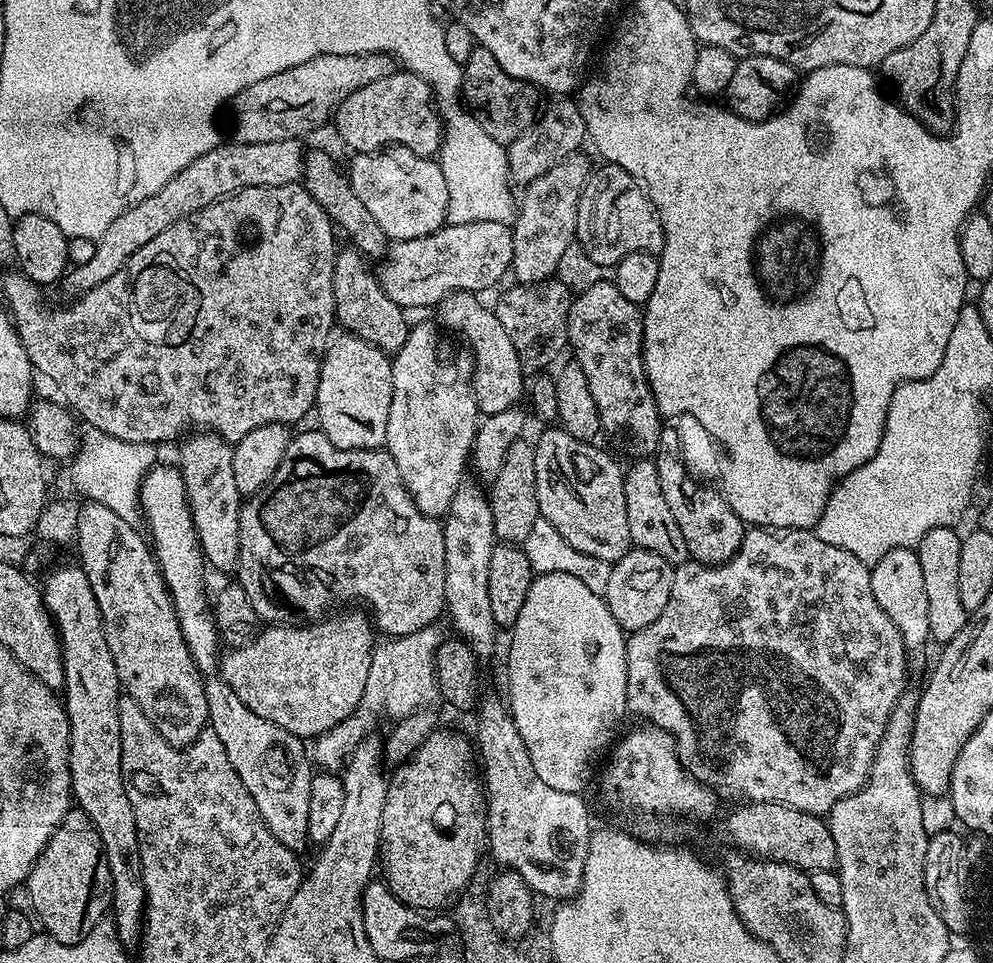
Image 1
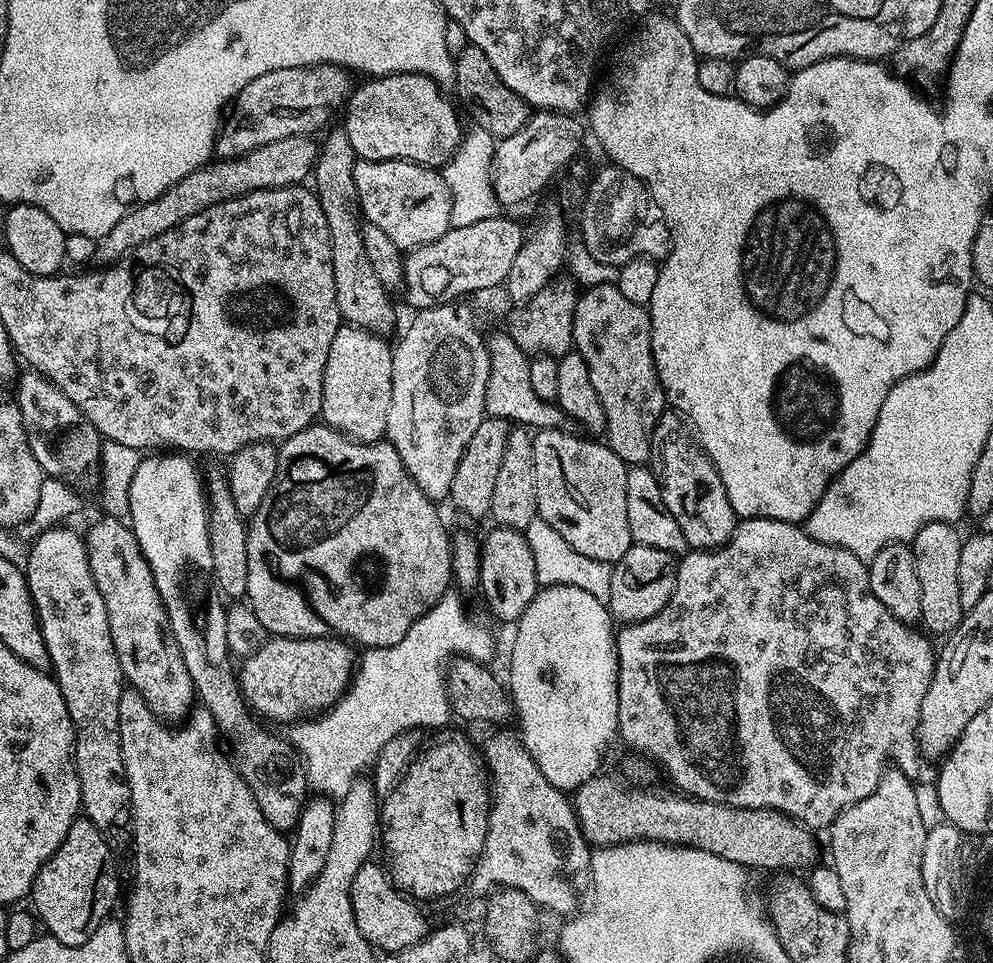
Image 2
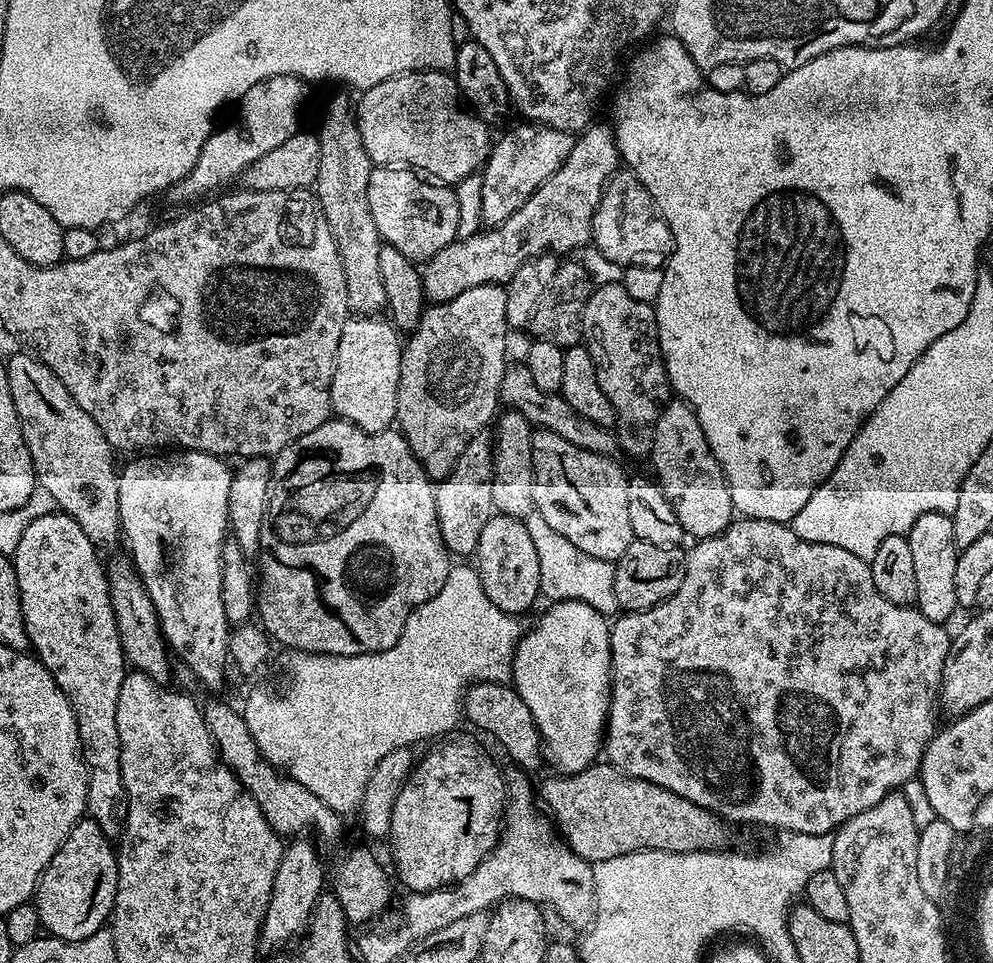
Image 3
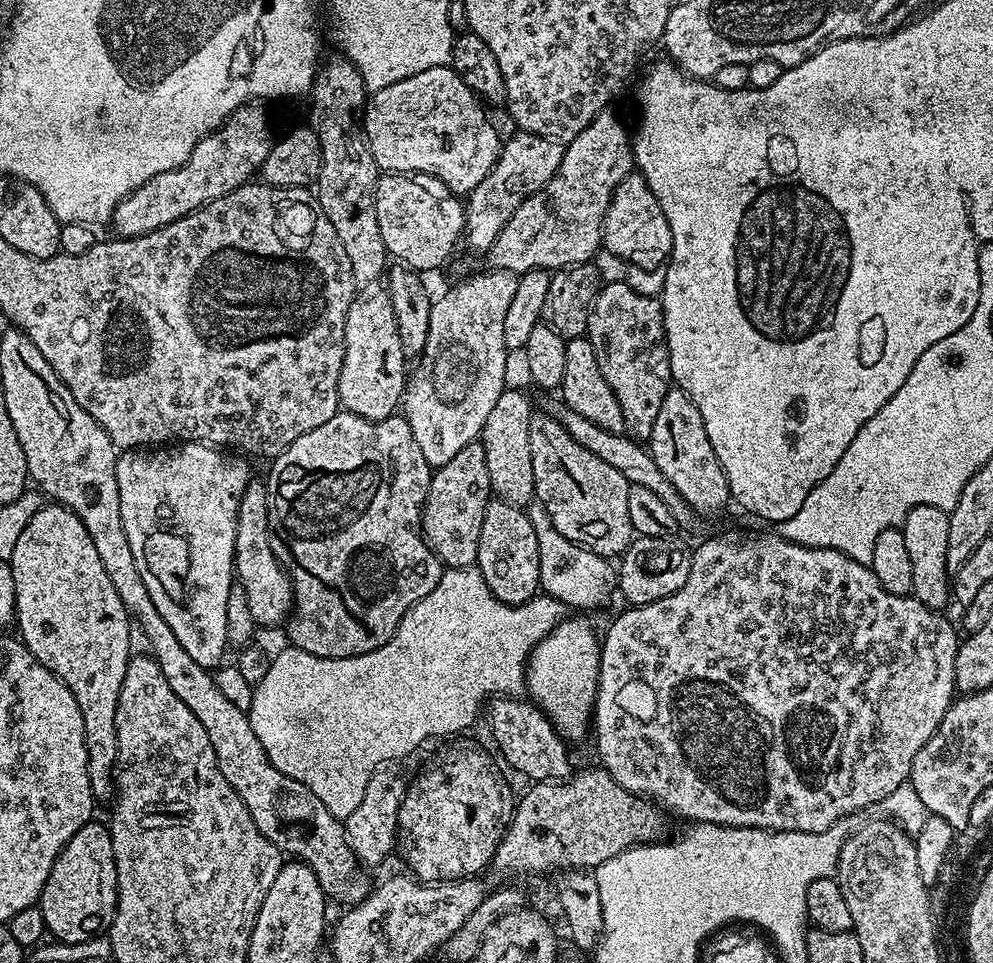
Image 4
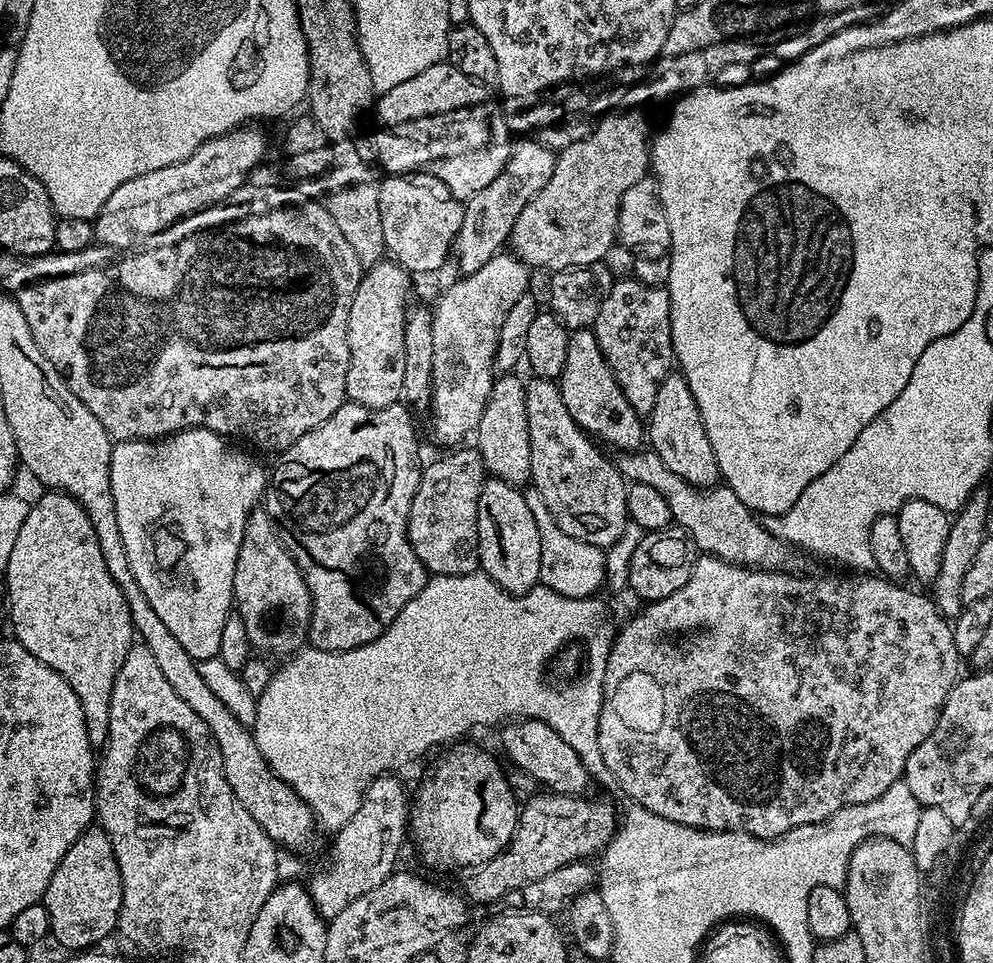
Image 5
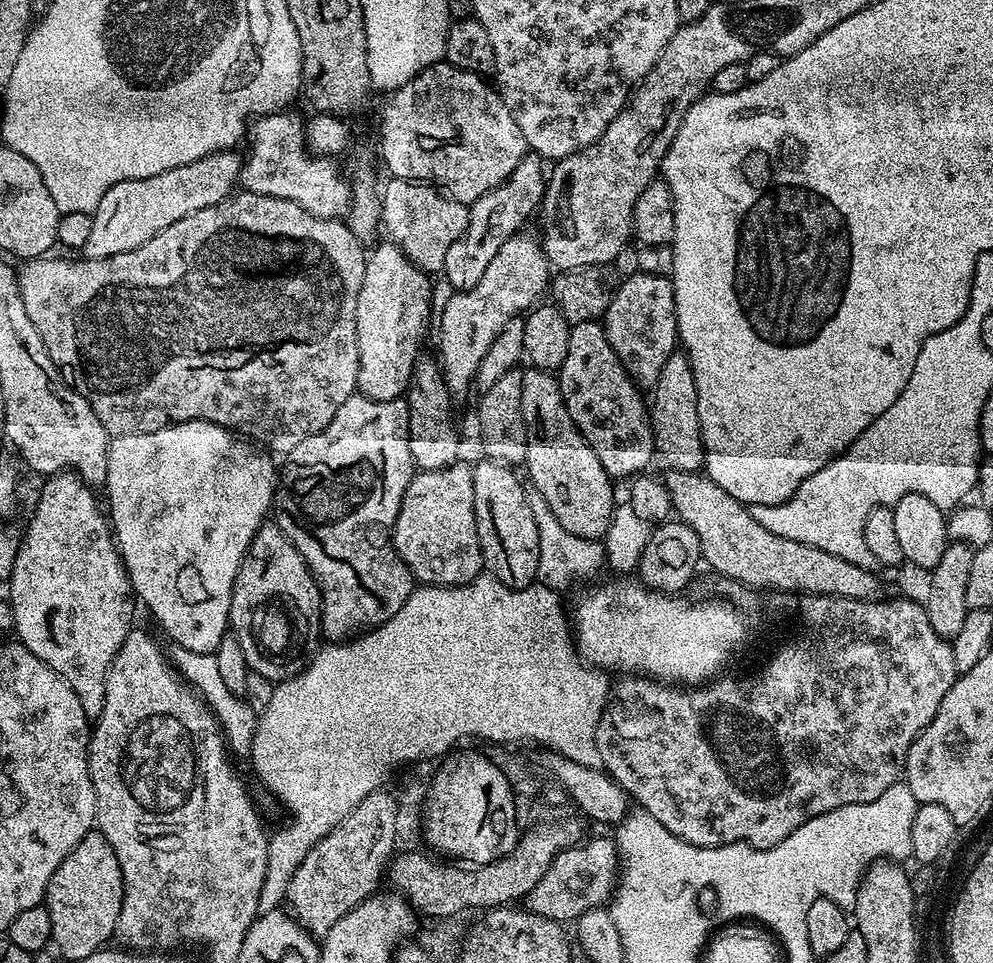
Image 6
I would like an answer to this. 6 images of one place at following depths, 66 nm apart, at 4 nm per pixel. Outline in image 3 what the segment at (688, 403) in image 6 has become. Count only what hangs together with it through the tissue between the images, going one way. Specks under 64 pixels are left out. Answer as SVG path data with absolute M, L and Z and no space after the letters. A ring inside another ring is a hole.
M673 398L662 410L654 430L650 463L656 471L655 479L666 499L672 501L674 514L689 537L705 540L725 532L731 526L734 509L728 480L724 477L718 458L706 442L706 434L694 410L684 400Z

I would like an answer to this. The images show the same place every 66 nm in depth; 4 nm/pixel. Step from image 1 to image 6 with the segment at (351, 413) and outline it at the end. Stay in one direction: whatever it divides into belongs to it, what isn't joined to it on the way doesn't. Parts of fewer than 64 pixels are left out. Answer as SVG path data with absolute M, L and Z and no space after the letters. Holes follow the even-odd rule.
M377 243L377 248L367 253L362 290L358 290L356 387L359 395L371 400L399 400L408 391L414 362L421 355L424 327L432 312L432 284L429 273L415 268L398 245L383 243Z

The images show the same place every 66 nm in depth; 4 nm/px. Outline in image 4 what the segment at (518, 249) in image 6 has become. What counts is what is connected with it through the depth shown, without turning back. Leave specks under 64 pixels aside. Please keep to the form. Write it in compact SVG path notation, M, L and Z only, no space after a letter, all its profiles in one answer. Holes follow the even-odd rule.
M487 271L433 299L426 350L415 361L416 369L411 369L404 386L402 415L414 430L422 458L433 470L446 466L462 446L479 437L490 409L506 387L510 349L504 341L504 323L518 276Z

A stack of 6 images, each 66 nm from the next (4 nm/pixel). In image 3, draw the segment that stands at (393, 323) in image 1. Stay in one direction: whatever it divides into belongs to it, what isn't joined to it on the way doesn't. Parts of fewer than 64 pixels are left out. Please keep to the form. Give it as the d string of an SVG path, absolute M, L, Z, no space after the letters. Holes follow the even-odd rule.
M336 96L324 108L324 121L318 129L321 162L314 183L316 200L326 214L326 222L332 227L334 242L342 258L342 274L346 274L346 298L348 307L356 314L380 314L387 309L386 290L382 286L382 273L378 271L378 250L382 243L378 226L370 214L370 202L366 198L366 186L374 167L362 146L358 134L353 101Z

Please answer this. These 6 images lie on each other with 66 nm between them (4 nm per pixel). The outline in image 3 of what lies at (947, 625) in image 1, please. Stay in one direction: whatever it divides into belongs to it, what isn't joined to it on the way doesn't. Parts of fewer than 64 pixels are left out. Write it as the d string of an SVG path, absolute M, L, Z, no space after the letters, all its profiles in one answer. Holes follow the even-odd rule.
M946 512L922 514L922 518L918 518L918 522L910 527L907 538L910 542L910 554L914 554L914 578L918 582L914 606L922 614L926 614L930 622L944 624L958 612L954 598L954 566L958 549L954 542L954 522L951 515Z

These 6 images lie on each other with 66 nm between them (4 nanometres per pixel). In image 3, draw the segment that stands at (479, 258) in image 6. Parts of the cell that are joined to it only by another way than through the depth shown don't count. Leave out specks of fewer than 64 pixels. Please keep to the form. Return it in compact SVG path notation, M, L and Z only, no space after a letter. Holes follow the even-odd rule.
M524 122L516 133L508 132L500 141L491 145L488 159L484 161L482 175L481 221L488 226L499 226L522 207L566 162L572 149L573 133L550 128L547 124Z

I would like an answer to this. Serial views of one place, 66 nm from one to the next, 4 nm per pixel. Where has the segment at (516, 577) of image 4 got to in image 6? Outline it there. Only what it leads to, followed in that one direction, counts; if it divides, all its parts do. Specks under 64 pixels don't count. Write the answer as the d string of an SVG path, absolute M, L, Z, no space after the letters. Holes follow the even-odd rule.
M496 460L475 461L474 518L485 569L508 588L525 588L536 580L538 526L534 526L534 514L530 514L530 505L526 503L525 481L512 472L515 471L509 465Z

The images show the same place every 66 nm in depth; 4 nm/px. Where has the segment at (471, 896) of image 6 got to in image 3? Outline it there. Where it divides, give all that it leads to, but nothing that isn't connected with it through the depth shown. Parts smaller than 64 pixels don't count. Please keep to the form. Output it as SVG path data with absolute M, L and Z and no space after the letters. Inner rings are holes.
M597 762L581 772L556 774L553 777L541 788L539 785L539 799L547 815L554 821L567 851L578 854L593 866L631 852L715 852L729 847L729 825L719 816L702 806L694 806L694 802L662 786L654 786L654 782L627 776L610 763Z

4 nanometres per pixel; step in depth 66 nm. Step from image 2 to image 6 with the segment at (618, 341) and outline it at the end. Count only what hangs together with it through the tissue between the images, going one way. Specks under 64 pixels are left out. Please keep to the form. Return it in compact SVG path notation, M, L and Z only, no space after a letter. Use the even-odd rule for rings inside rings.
M642 271L623 277L616 285L616 292L604 312L602 323L606 342L610 342L628 375L635 379L641 389L655 388L658 374L662 374L662 366L666 366L666 358L670 358L670 354L678 348L671 279Z

